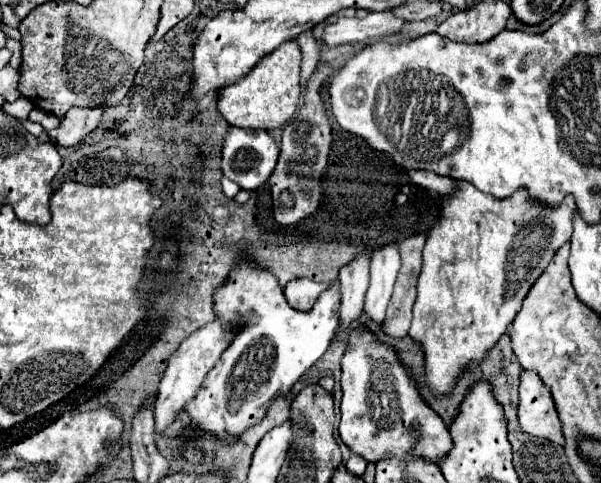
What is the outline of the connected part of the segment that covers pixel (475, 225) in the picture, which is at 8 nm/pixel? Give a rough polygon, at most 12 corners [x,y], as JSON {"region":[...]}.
{"region":[[466,181],[426,239],[408,333],[450,397],[570,241],[576,207]]}

